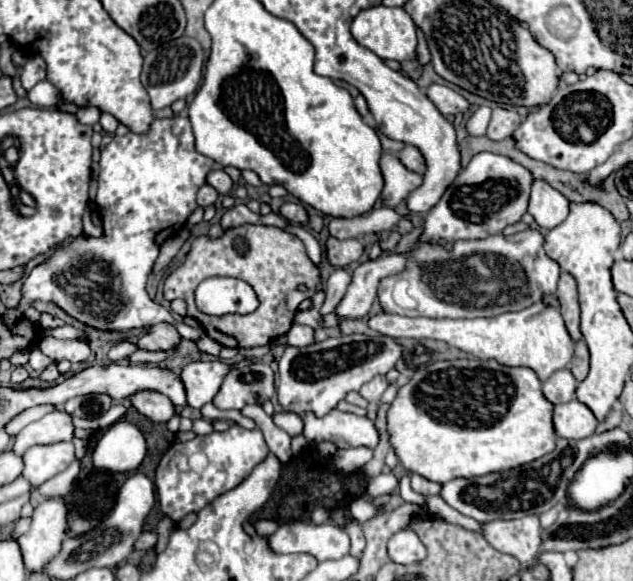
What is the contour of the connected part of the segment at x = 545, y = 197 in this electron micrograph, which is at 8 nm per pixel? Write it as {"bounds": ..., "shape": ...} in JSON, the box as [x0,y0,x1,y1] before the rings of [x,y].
{"bounds":[528,179,568,229],"shape":[[[534,179],[530,189],[530,203],[528,213],[536,219],[536,223],[544,229],[552,229],[560,225],[568,215],[568,199],[558,193],[548,183],[542,183],[540,179]]]}

